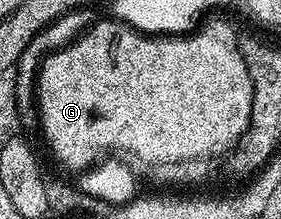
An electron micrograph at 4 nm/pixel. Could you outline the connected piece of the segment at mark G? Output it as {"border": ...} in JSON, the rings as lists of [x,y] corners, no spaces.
{"border":[[[220,19],[214,20],[213,23],[207,23],[205,22],[199,29],[193,30],[183,37],[153,37],[151,34],[141,33],[119,21],[113,21],[113,23],[93,22],[87,31],[73,39],[68,46],[47,55],[43,63],[40,64],[40,73],[36,81],[38,124],[40,123],[41,129],[44,130],[44,139],[48,142],[49,149],[56,154],[57,161],[65,163],[75,173],[80,173],[97,161],[111,156],[113,153],[120,153],[116,151],[122,151],[129,156],[134,151],[140,151],[140,155],[144,155],[144,159],[176,159],[176,155],[196,155],[196,151],[208,151],[208,147],[212,147],[212,151],[216,151],[216,147],[224,147],[224,143],[231,143],[235,147],[248,129],[252,112],[250,73],[246,69],[246,61],[242,61],[238,31]]]}

